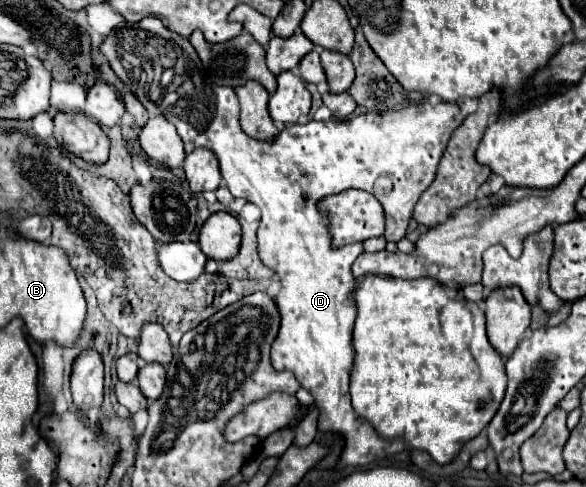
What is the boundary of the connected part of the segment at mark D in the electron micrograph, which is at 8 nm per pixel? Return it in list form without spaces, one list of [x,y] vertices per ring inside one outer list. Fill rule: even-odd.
[[[145,18],[145,20],[137,22],[137,24],[129,24],[129,22],[127,22],[125,26],[115,28],[115,32],[111,32],[111,34],[105,38],[105,42],[103,42],[103,46],[101,46],[101,52],[107,56],[107,60],[109,60],[111,68],[113,68],[113,72],[115,72],[123,82],[129,84],[129,88],[131,88],[133,94],[141,100],[141,104],[147,108],[149,114],[153,114],[153,116],[165,116],[171,124],[175,124],[177,134],[181,136],[187,154],[193,152],[195,148],[209,148],[211,152],[215,152],[215,156],[217,156],[217,160],[219,160],[219,164],[221,164],[221,174],[223,174],[225,186],[231,190],[231,194],[233,194],[235,198],[245,198],[247,202],[253,202],[253,204],[257,204],[257,206],[261,208],[263,218],[261,218],[261,226],[259,226],[259,256],[261,256],[263,264],[265,264],[267,268],[271,268],[275,274],[279,274],[279,278],[281,278],[281,292],[275,296],[275,302],[277,302],[279,312],[281,312],[281,330],[279,330],[277,340],[275,340],[273,346],[271,346],[271,364],[273,364],[277,370],[291,370],[291,372],[295,374],[295,378],[299,380],[299,384],[301,384],[305,390],[311,392],[311,396],[315,398],[315,404],[317,404],[319,410],[321,410],[321,416],[319,416],[319,430],[321,430],[321,432],[331,432],[331,430],[333,430],[333,432],[345,434],[345,448],[343,448],[343,456],[341,456],[341,460],[339,460],[339,466],[343,468],[343,466],[347,466],[347,464],[349,464],[349,466],[371,464],[371,462],[375,462],[375,460],[379,460],[379,458],[383,458],[383,456],[387,456],[387,454],[393,454],[393,452],[403,450],[403,448],[405,448],[403,440],[401,440],[401,444],[399,444],[397,440],[387,440],[387,438],[379,436],[379,434],[375,432],[375,428],[373,428],[365,418],[361,418],[361,416],[357,416],[357,414],[353,412],[351,396],[349,396],[349,374],[351,374],[351,364],[353,364],[353,358],[355,358],[355,356],[353,356],[353,344],[351,344],[353,336],[351,336],[351,334],[353,334],[353,324],[355,324],[357,308],[355,308],[355,300],[353,300],[355,278],[353,278],[353,274],[351,274],[351,264],[355,262],[355,258],[357,258],[359,254],[363,254],[363,244],[351,244],[351,246],[335,248],[335,246],[331,244],[331,240],[327,240],[327,236],[331,236],[331,234],[329,234],[329,224],[327,224],[327,218],[325,218],[323,214],[319,214],[317,202],[319,202],[321,198],[329,196],[329,194],[337,194],[339,190],[349,190],[349,188],[367,190],[367,192],[373,194],[373,196],[381,202],[381,206],[383,206],[383,212],[385,212],[385,238],[387,238],[387,240],[397,240],[397,242],[399,242],[401,238],[405,238],[405,230],[407,230],[407,224],[409,224],[409,220],[411,220],[413,206],[415,206],[415,202],[419,200],[419,196],[425,192],[425,188],[431,186],[431,182],[435,180],[435,168],[433,168],[433,166],[437,166],[437,162],[441,160],[441,156],[443,156],[443,152],[445,152],[445,148],[447,148],[447,142],[449,142],[453,130],[463,122],[459,104],[439,102],[437,106],[431,106],[429,102],[423,102],[423,104],[409,104],[407,108],[395,110],[395,112],[365,112],[365,114],[359,114],[359,116],[349,118],[349,120],[335,120],[335,118],[325,120],[325,122],[315,122],[315,120],[311,120],[311,122],[307,122],[307,126],[301,126],[301,124],[287,126],[287,128],[275,138],[275,142],[267,144],[267,142],[259,142],[259,140],[255,140],[255,138],[247,138],[247,136],[245,136],[245,132],[243,132],[241,126],[239,126],[239,102],[237,102],[237,96],[235,96],[233,88],[221,88],[221,86],[211,84],[211,82],[207,80],[207,74],[203,72],[203,64],[201,64],[197,52],[193,50],[193,46],[189,44],[189,40],[183,38],[183,36],[179,36],[179,34],[175,34],[175,32],[169,32],[169,30],[161,24],[161,20],[157,20],[157,18]]]

